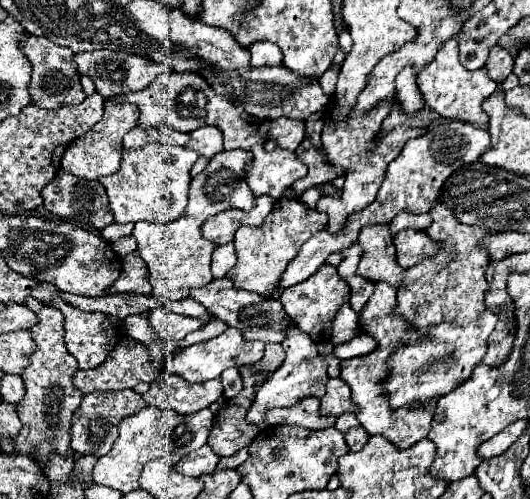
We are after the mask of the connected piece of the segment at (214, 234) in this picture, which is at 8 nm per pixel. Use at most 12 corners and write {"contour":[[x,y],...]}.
{"contour":[[255,197],[253,209],[225,209],[201,227],[215,245],[233,241],[237,227],[261,225],[273,197]]}

